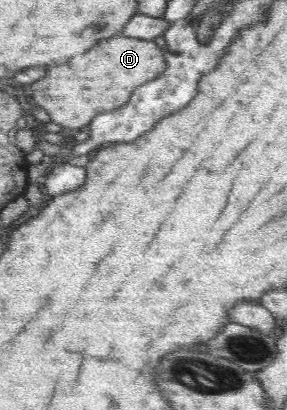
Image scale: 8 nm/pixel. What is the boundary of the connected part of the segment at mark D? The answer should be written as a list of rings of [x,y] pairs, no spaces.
[[[113,35],[99,42],[87,54],[71,58],[61,66],[51,66],[47,76],[27,86],[33,99],[63,129],[80,129],[105,110],[121,108],[141,82],[149,82],[166,69],[164,52],[153,40]]]

